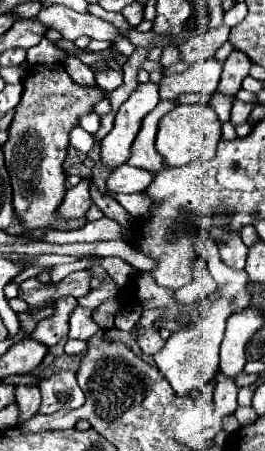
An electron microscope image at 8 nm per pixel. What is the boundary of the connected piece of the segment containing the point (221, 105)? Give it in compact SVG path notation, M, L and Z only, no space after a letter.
M219 91L213 93L211 97L211 107L217 111L217 115L221 117L221 121L229 121L229 115L231 115L231 105L233 105L235 97L227 97L227 95L221 95Z

